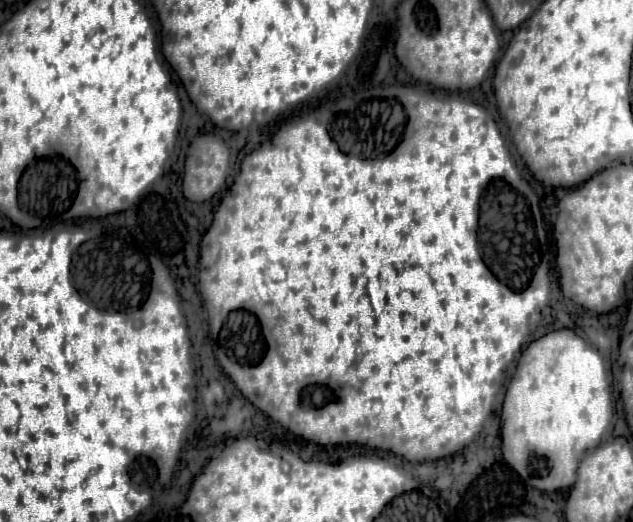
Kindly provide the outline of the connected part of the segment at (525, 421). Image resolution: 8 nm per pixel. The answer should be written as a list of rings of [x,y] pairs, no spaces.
[[[569,329],[555,331],[527,347],[509,387],[511,391],[507,389],[505,393],[501,413],[503,459],[521,475],[525,483],[537,487],[539,491],[563,491],[573,487],[577,479],[577,463],[581,463],[585,451],[601,445],[603,433],[607,431],[613,417],[603,357],[599,355],[597,349],[593,349],[573,331]]]

